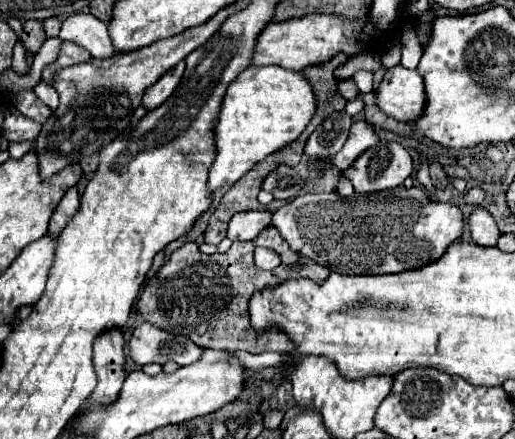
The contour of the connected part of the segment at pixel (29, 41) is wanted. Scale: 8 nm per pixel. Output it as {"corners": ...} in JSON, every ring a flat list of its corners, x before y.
{"corners":[[30,19,30,21,24,21,22,23,22,35,20,35,20,41,24,45,26,51,30,51,32,55,36,55,44,43,44,35,42,37,36,37,36,27,42,27,42,21,36,21,36,19]]}

